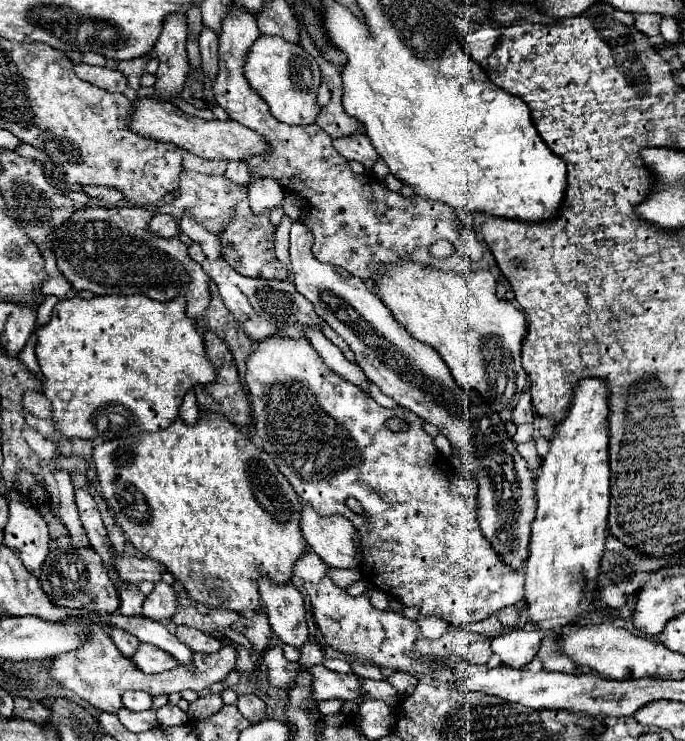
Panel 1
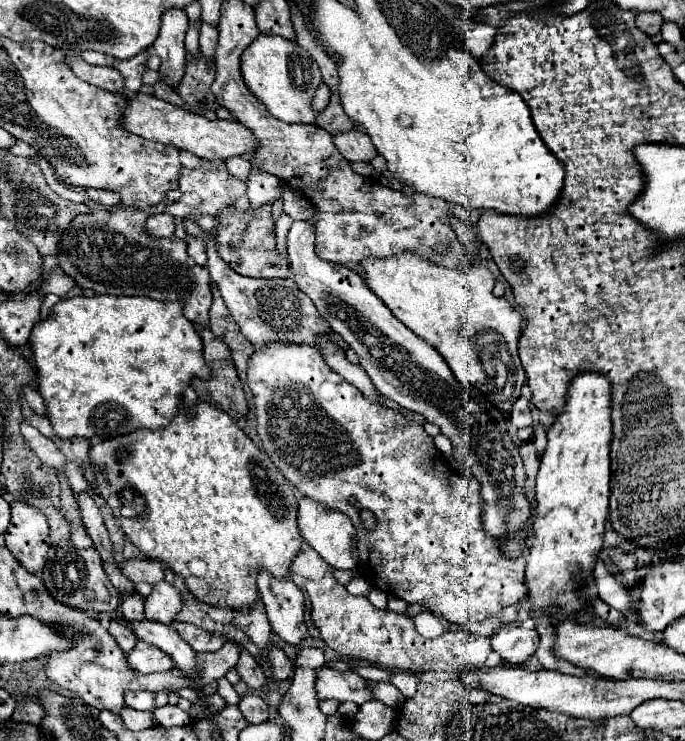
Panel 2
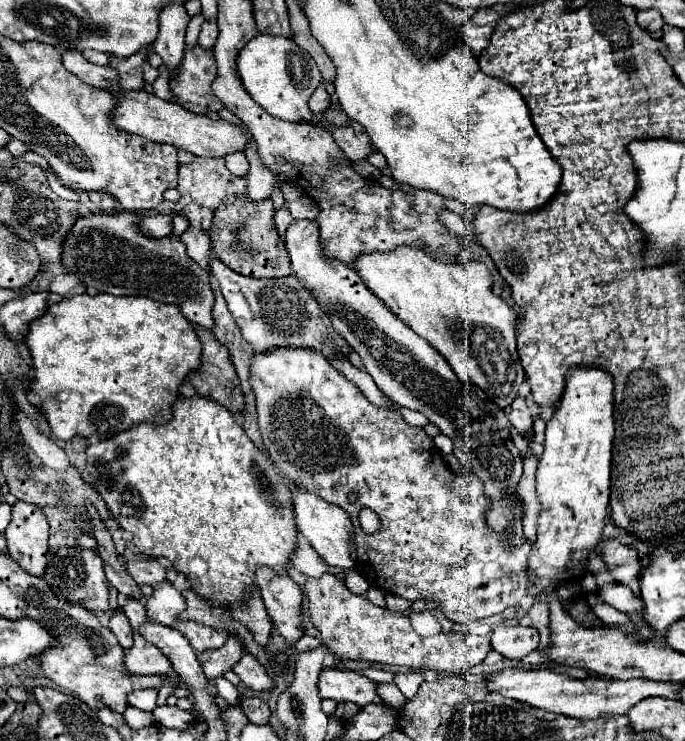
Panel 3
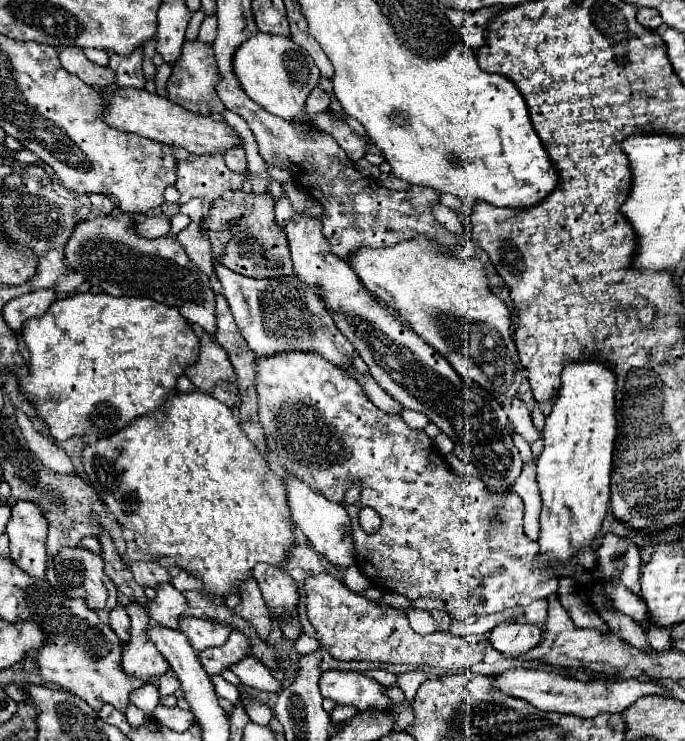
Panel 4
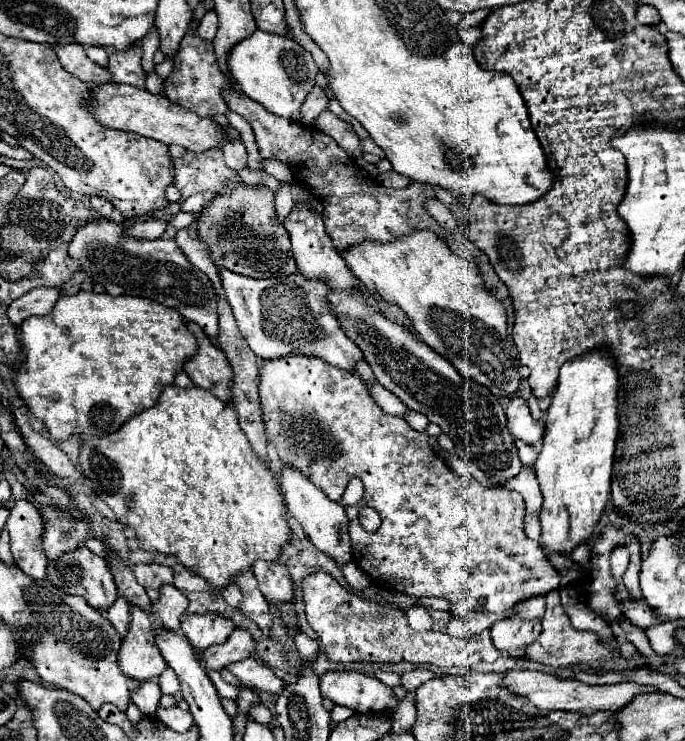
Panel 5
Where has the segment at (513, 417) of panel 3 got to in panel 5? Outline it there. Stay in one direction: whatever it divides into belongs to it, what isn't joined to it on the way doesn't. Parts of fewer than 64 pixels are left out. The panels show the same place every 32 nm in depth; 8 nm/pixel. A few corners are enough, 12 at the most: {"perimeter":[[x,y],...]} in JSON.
{"perimeter":[[522,396],[510,400],[506,416],[512,436],[528,444],[542,440]]}

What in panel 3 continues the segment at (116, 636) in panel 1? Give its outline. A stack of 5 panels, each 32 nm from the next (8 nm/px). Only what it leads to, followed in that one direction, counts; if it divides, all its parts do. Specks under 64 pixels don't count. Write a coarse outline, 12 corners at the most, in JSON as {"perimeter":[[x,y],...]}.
{"perimeter":[[122,610],[114,612],[108,628],[124,650],[132,646],[132,626]]}

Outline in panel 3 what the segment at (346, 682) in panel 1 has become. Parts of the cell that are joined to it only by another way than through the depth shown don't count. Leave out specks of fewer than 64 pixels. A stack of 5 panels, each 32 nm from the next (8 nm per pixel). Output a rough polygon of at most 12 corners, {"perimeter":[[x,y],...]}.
{"perimeter":[[324,668],[320,698],[382,702],[376,684],[358,672]]}

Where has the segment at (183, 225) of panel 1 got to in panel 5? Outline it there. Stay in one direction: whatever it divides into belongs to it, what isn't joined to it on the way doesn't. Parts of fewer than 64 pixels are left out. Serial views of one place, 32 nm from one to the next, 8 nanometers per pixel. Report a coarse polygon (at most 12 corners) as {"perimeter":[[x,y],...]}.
{"perimeter":[[218,268],[258,358],[302,352],[354,372],[362,360],[300,274],[254,280]]}

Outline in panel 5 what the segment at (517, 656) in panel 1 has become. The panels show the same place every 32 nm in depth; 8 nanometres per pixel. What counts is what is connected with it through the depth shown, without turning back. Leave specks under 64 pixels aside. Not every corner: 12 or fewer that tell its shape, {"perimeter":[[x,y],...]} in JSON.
{"perimeter":[[514,616],[496,622],[490,636],[498,650],[518,654],[536,642],[538,620]]}

